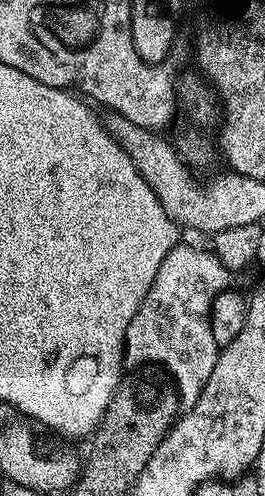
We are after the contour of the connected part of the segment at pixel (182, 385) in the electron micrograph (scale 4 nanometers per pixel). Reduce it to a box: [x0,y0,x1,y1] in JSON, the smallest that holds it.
[125,246,232,409]

